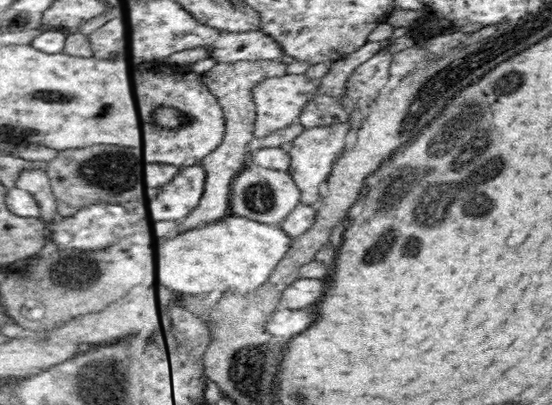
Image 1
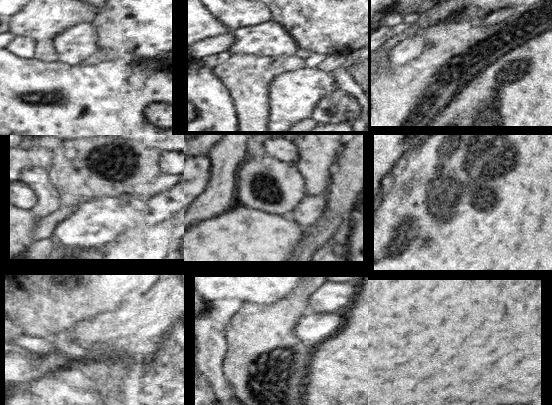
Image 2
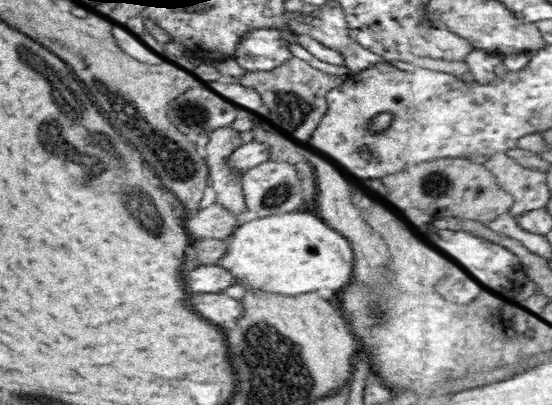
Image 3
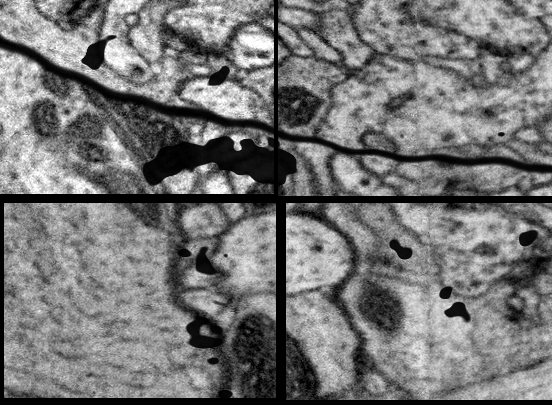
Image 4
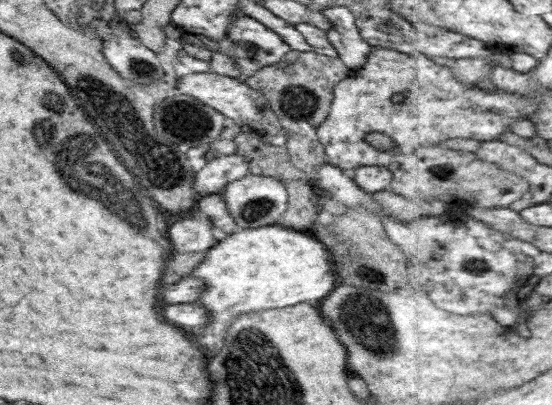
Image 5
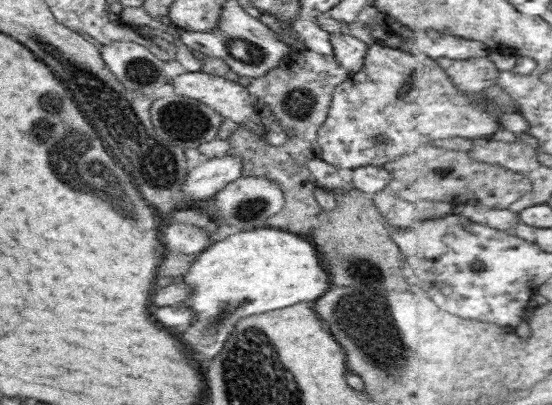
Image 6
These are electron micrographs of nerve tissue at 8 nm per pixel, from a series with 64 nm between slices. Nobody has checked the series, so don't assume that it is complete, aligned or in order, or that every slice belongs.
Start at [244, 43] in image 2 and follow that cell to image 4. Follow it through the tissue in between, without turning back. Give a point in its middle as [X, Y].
[253, 47]

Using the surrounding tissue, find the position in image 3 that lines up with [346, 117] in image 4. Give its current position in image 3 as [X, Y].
[340, 127]

